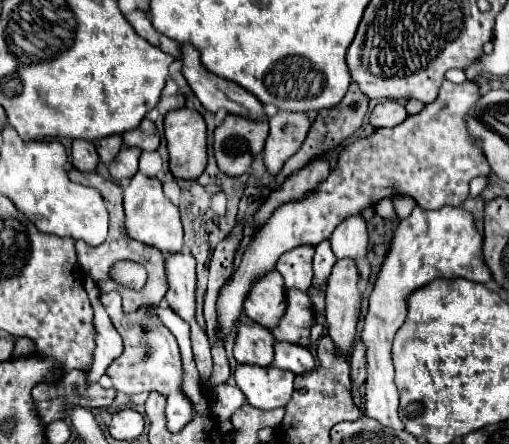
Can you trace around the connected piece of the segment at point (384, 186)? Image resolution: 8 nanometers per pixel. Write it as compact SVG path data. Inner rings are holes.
M443 82L439 98L427 104L421 114L409 116L405 122L389 128L375 130L369 138L353 138L339 154L335 170L321 186L299 202L289 202L273 212L261 232L249 242L241 266L235 270L229 286L225 286L217 300L221 320L219 336L225 338L233 320L239 316L245 294L255 276L273 270L279 256L309 244L317 246L327 240L343 218L359 214L367 206L375 206L387 194L407 194L425 210L439 210L441 206L461 206L469 196L469 182L475 176L491 172L487 158L477 146L475 138L465 130L465 114L479 100L479 86L475 82ZM445 104L445 108L443 108Z

